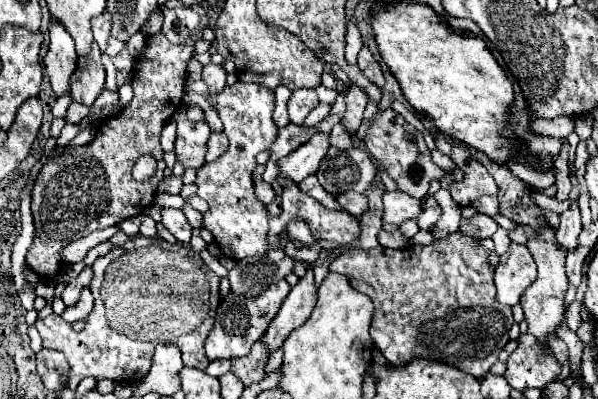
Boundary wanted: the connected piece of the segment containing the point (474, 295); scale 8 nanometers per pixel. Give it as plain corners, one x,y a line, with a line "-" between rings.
454,232
428,246
410,244
404,250
346,248
330,270
346,274
356,290
372,298
376,312
370,336
388,362
406,364
422,356
480,378
498,360
514,324
512,308
500,310
496,300
494,268
488,256
480,238

